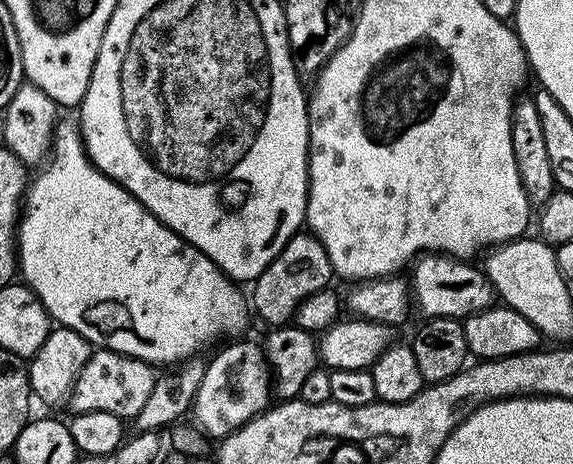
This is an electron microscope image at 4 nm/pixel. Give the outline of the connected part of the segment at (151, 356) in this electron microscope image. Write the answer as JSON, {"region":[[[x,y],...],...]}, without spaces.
{"region":[[[70,120],[57,121],[52,155],[45,161],[42,170],[35,180],[33,177],[29,181],[24,197],[24,207],[21,209],[16,229],[16,264],[20,269],[21,283],[29,286],[38,295],[44,310],[55,325],[76,330],[76,334],[80,334],[91,346],[108,352],[119,352],[125,356],[135,356],[151,366],[175,366],[183,360],[197,357],[201,353],[198,351],[205,344],[212,343],[218,336],[230,336],[245,326],[248,300],[247,297],[246,300],[242,297],[242,292],[238,289],[241,287],[224,275],[216,262],[212,262],[212,258],[208,258],[196,246],[192,246],[187,240],[177,236],[171,228],[161,224],[134,195],[101,172],[86,155],[86,146],[82,143],[82,129],[75,121],[74,124]]]}

